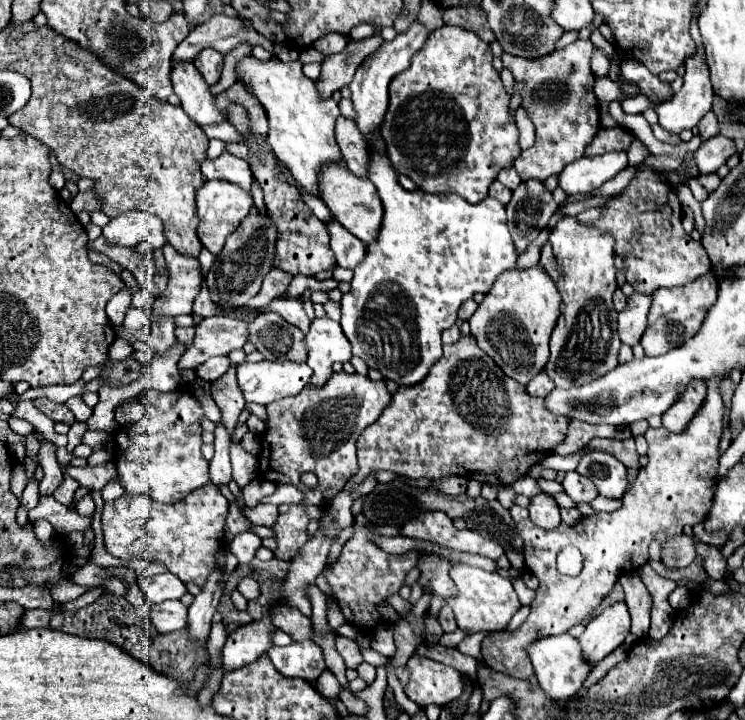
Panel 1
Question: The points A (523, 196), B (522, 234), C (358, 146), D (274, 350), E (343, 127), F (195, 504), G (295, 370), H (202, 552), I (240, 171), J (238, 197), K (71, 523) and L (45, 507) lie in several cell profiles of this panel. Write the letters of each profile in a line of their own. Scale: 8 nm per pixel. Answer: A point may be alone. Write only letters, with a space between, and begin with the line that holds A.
A B
C E
D
F H
G
I
J
K L

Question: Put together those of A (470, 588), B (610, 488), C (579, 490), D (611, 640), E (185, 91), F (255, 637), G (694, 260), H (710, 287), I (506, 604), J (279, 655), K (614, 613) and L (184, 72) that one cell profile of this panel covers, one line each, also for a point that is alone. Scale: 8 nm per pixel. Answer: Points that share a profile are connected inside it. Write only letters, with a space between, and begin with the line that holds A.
A I
B
C
D K
E L
F
G
H
J

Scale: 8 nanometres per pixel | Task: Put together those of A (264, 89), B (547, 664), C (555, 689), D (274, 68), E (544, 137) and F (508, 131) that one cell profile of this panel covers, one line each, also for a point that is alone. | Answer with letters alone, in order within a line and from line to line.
A D
B C
E
F

